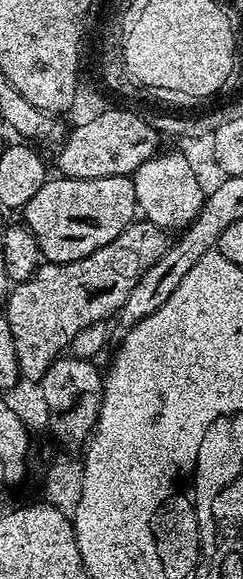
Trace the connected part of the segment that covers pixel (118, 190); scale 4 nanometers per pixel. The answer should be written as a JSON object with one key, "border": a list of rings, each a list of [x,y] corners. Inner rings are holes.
{"border":[[[129,175],[99,179],[47,178],[46,184],[24,208],[24,225],[34,234],[48,263],[80,261],[96,249],[116,241],[139,214],[134,180]]]}

